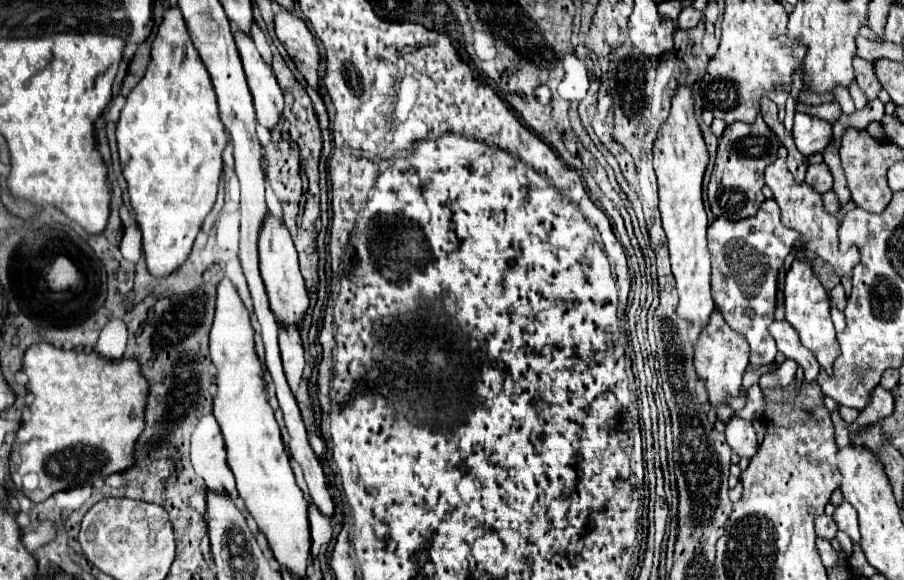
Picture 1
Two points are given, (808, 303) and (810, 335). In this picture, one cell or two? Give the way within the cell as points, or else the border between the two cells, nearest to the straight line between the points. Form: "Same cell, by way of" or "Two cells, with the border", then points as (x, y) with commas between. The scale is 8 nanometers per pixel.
Same cell, by way of (813, 319)

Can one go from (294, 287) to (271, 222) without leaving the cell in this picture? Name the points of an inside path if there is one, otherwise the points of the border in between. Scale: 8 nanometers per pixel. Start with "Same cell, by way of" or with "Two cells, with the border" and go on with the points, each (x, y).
Same cell, by way of (281, 255)

